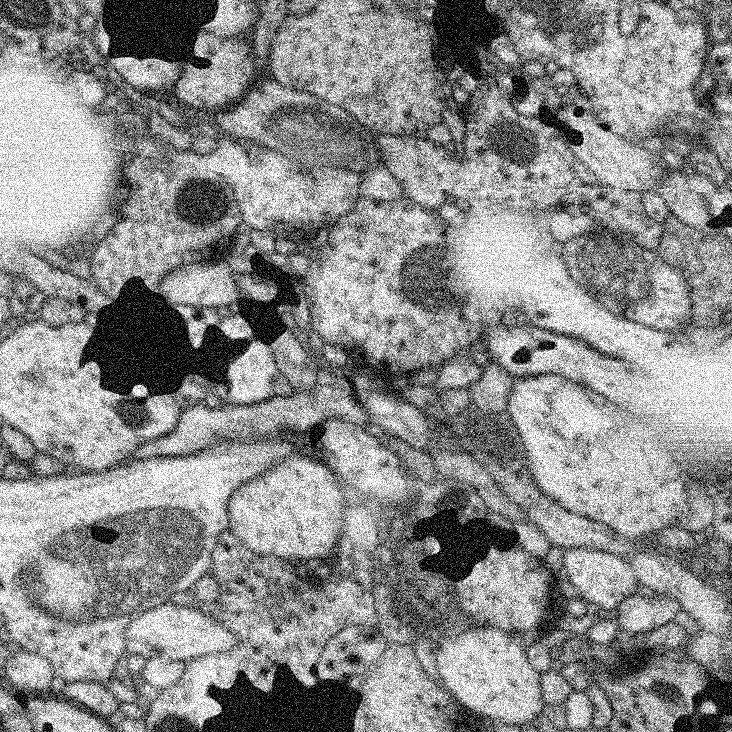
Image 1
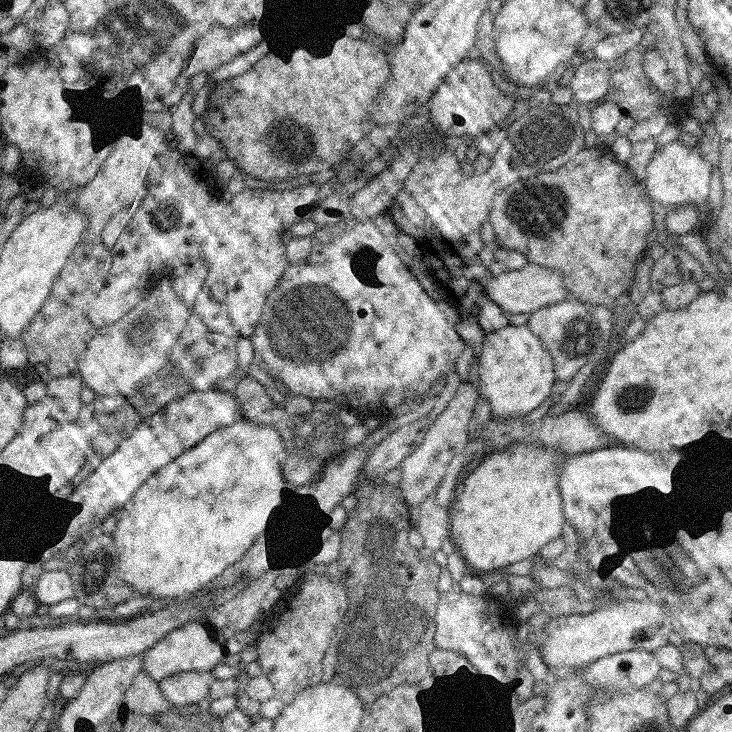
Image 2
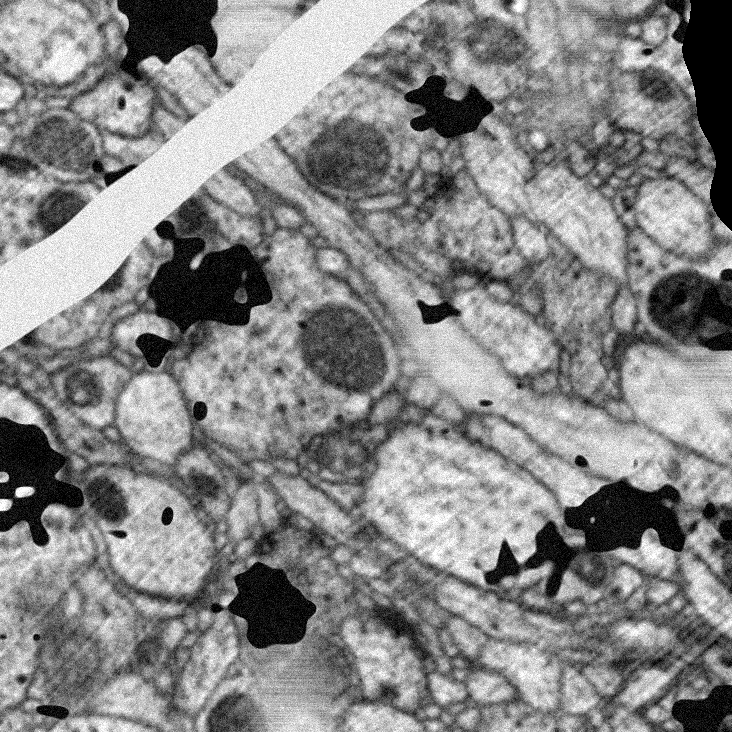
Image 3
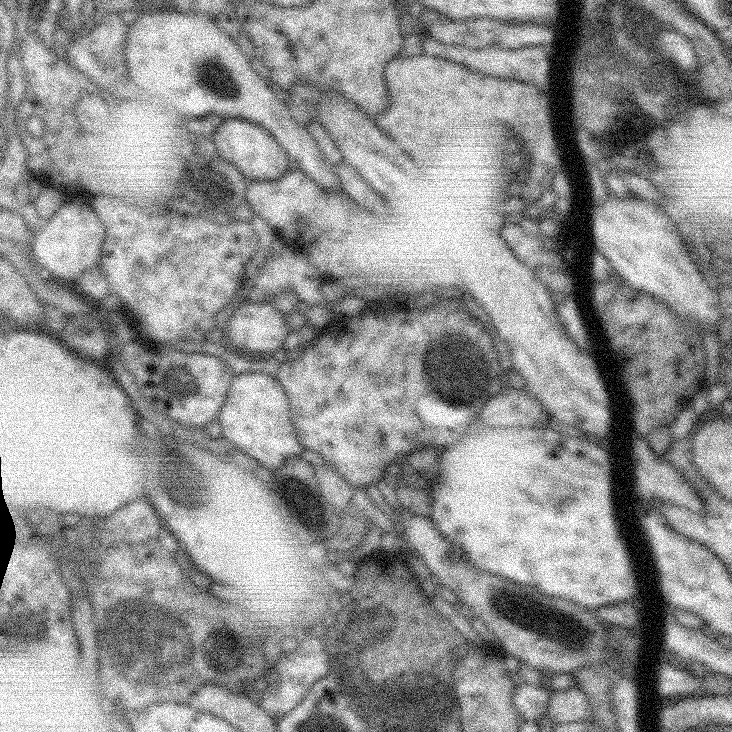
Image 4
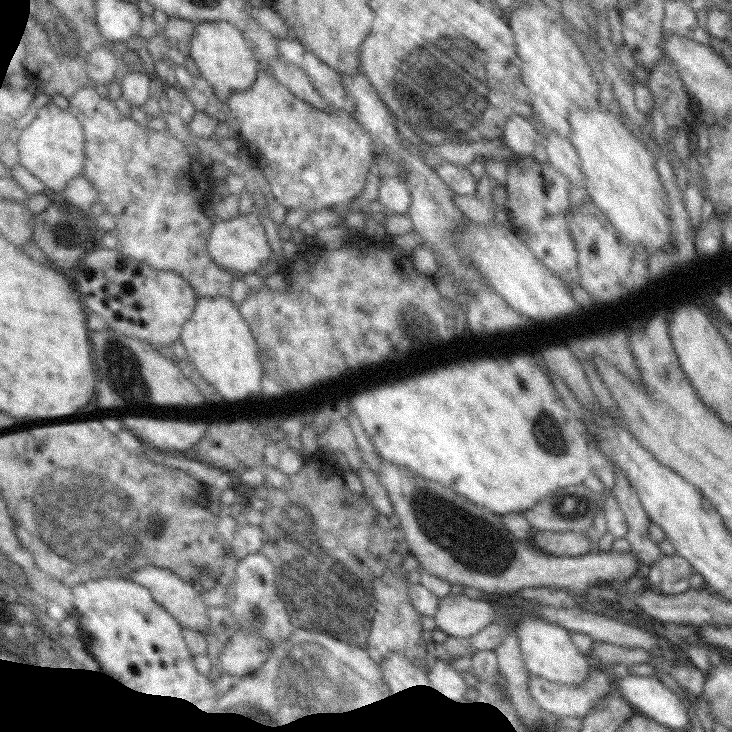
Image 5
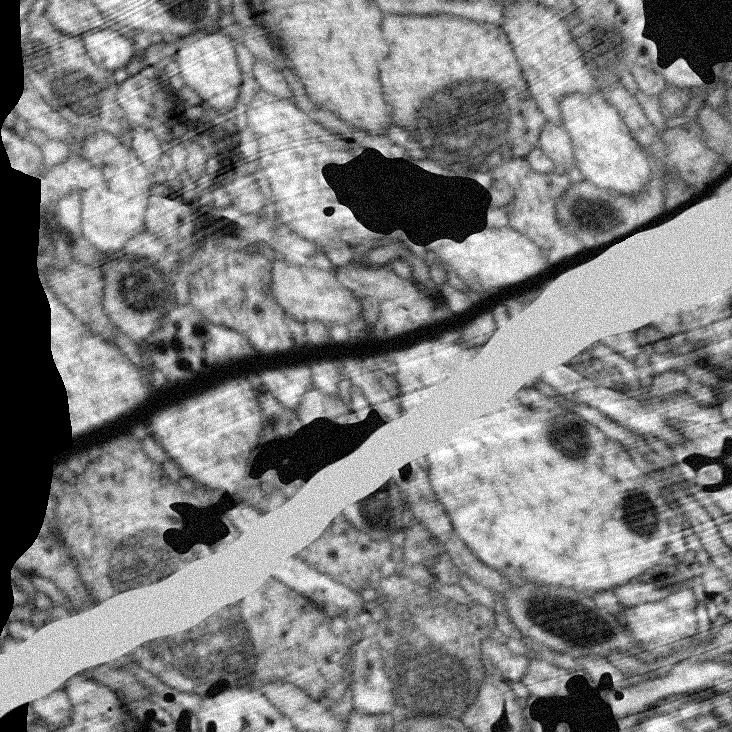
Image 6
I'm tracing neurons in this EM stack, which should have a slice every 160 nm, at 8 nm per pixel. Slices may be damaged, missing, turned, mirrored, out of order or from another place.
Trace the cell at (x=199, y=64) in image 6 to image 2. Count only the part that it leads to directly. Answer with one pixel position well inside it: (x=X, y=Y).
(x=466, y=102)

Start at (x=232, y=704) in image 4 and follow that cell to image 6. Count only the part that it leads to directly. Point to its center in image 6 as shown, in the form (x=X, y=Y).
(x=310, y=717)

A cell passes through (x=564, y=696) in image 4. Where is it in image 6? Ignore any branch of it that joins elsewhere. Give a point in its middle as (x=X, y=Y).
(x=550, y=685)

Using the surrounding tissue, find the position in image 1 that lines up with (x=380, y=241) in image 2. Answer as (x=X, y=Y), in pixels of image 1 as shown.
(x=358, y=213)

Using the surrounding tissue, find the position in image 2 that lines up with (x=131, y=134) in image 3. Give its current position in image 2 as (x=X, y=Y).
(x=470, y=138)

